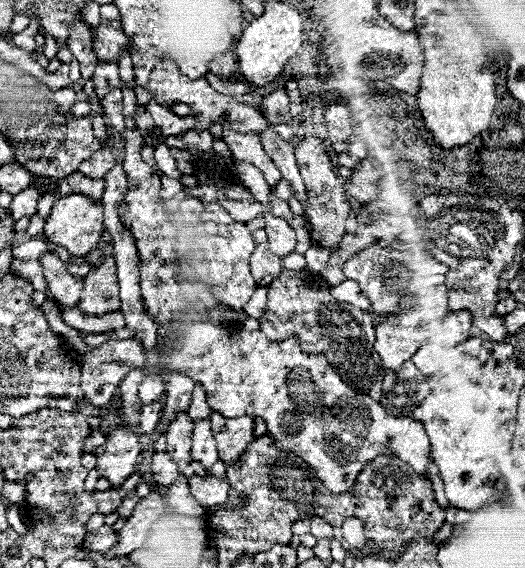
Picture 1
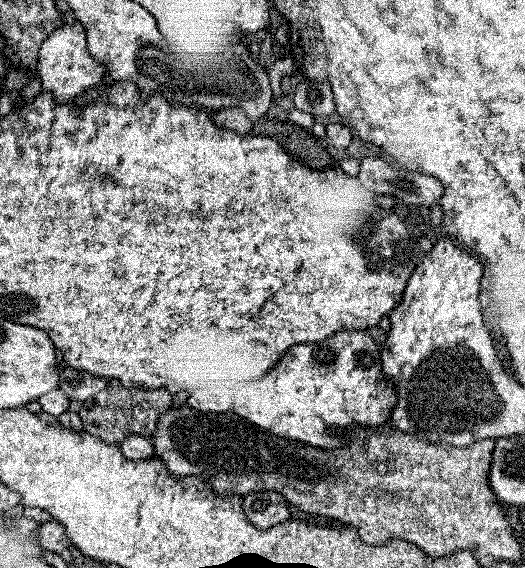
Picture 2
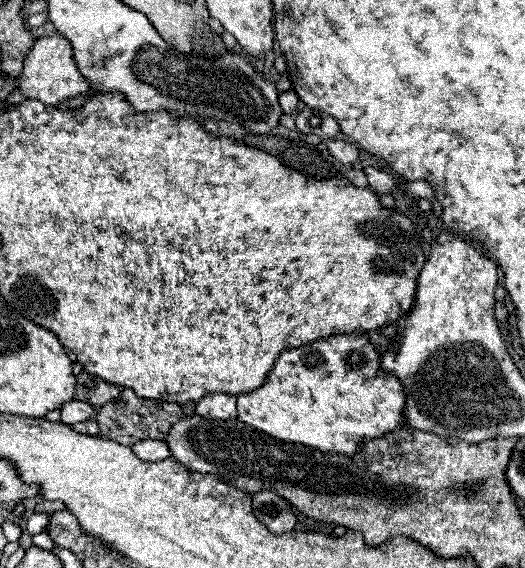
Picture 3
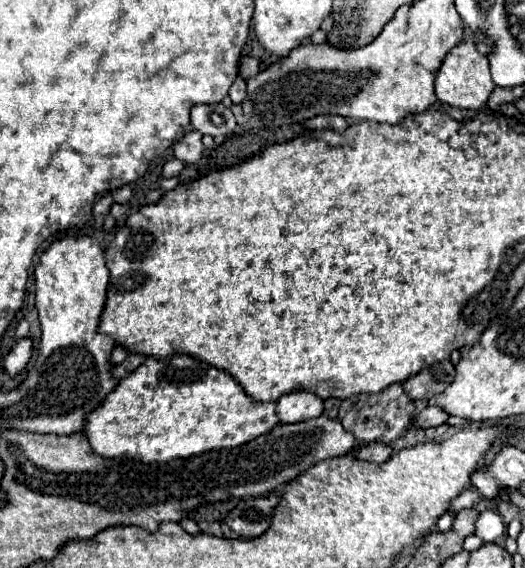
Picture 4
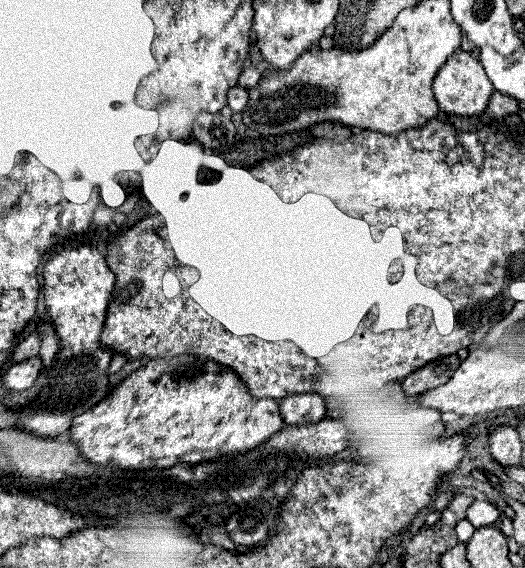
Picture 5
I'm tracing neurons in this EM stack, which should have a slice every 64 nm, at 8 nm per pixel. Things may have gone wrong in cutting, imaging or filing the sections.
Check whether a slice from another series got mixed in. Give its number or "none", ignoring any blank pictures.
1

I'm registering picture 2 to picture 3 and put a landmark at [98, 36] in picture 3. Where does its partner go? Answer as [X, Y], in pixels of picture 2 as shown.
[107, 26]

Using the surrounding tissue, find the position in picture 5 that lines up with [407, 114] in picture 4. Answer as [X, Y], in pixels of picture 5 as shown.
[406, 121]

